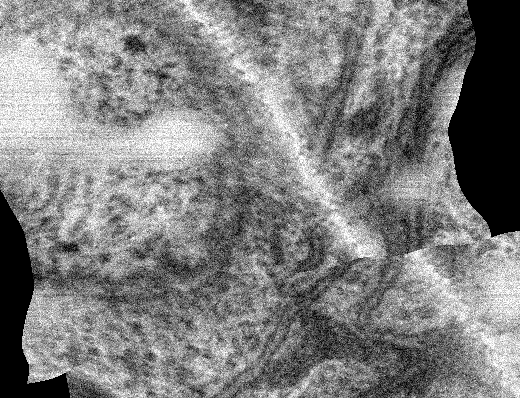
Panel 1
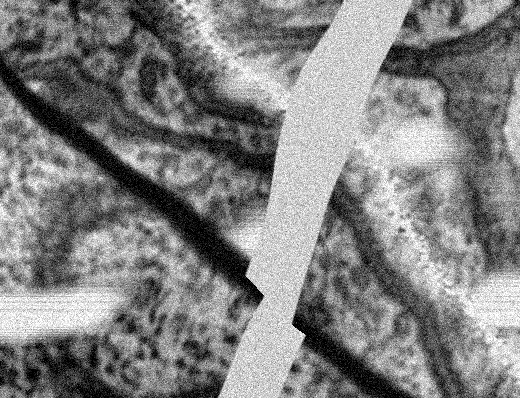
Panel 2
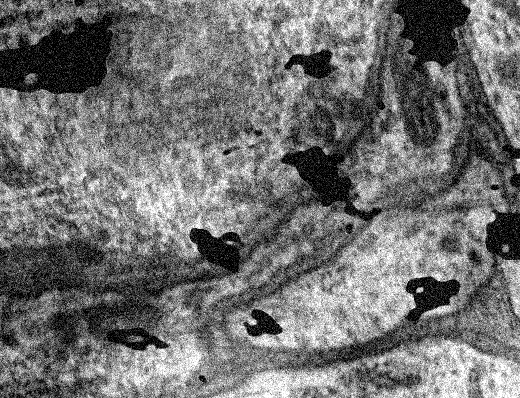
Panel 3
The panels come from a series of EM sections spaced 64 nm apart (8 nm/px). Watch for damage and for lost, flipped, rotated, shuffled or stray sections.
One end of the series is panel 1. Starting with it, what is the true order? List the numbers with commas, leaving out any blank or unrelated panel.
1, 2, 3

